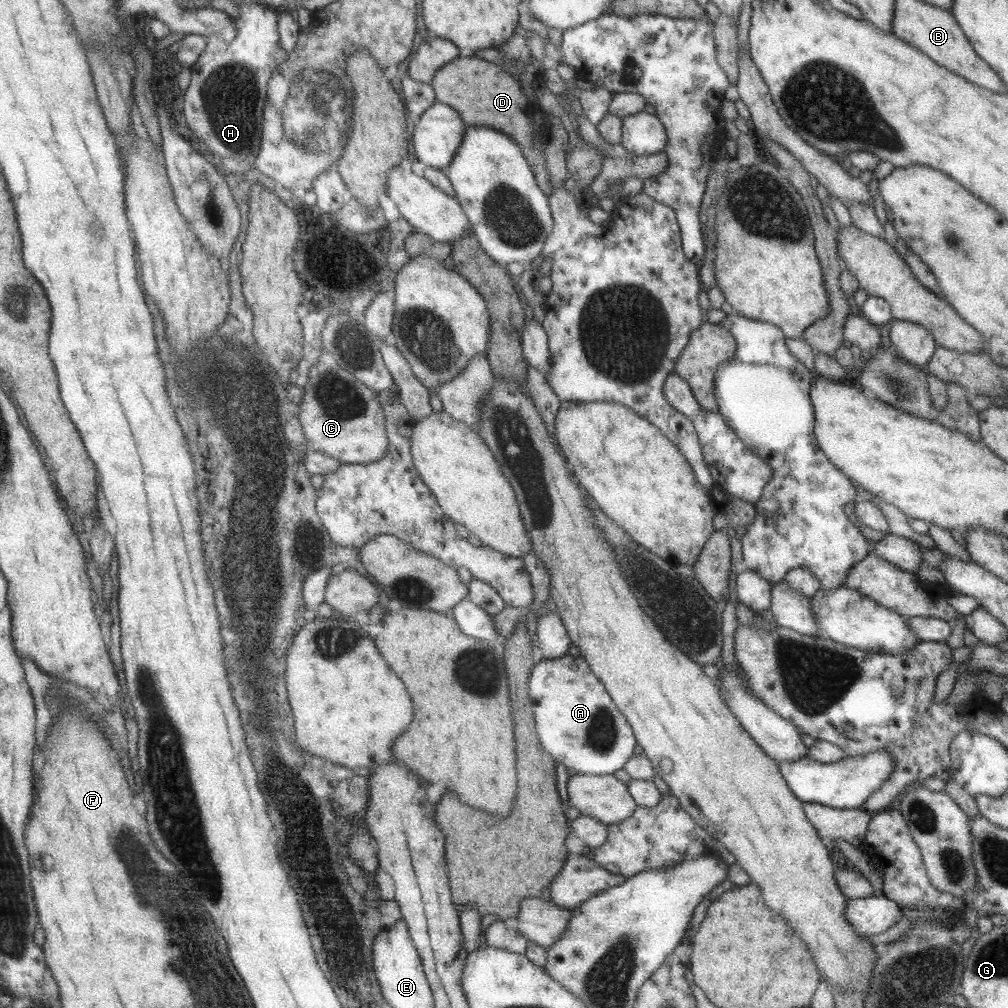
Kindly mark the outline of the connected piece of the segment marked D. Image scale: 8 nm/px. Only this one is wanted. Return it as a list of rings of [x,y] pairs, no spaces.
[[[463,54],[455,60],[452,60],[451,63],[447,63],[444,67],[441,67],[436,72],[435,79],[432,80],[432,85],[436,92],[436,99],[440,103],[450,104],[453,108],[456,108],[457,112],[460,112],[461,118],[469,127],[489,125],[490,127],[510,134],[521,145],[521,148],[524,149],[525,156],[528,156],[528,159],[533,164],[532,167],[536,172],[540,187],[549,195],[555,190],[549,183],[549,174],[547,173],[547,166],[545,166],[547,164],[545,162],[545,152],[543,152],[545,145],[543,144],[541,146],[541,140],[545,139],[544,131],[536,132],[536,128],[532,125],[534,123],[533,118],[531,118],[533,108],[529,112],[529,104],[531,102],[525,97],[519,79],[513,76],[511,72],[507,72],[502,66],[494,64],[493,62]]]

